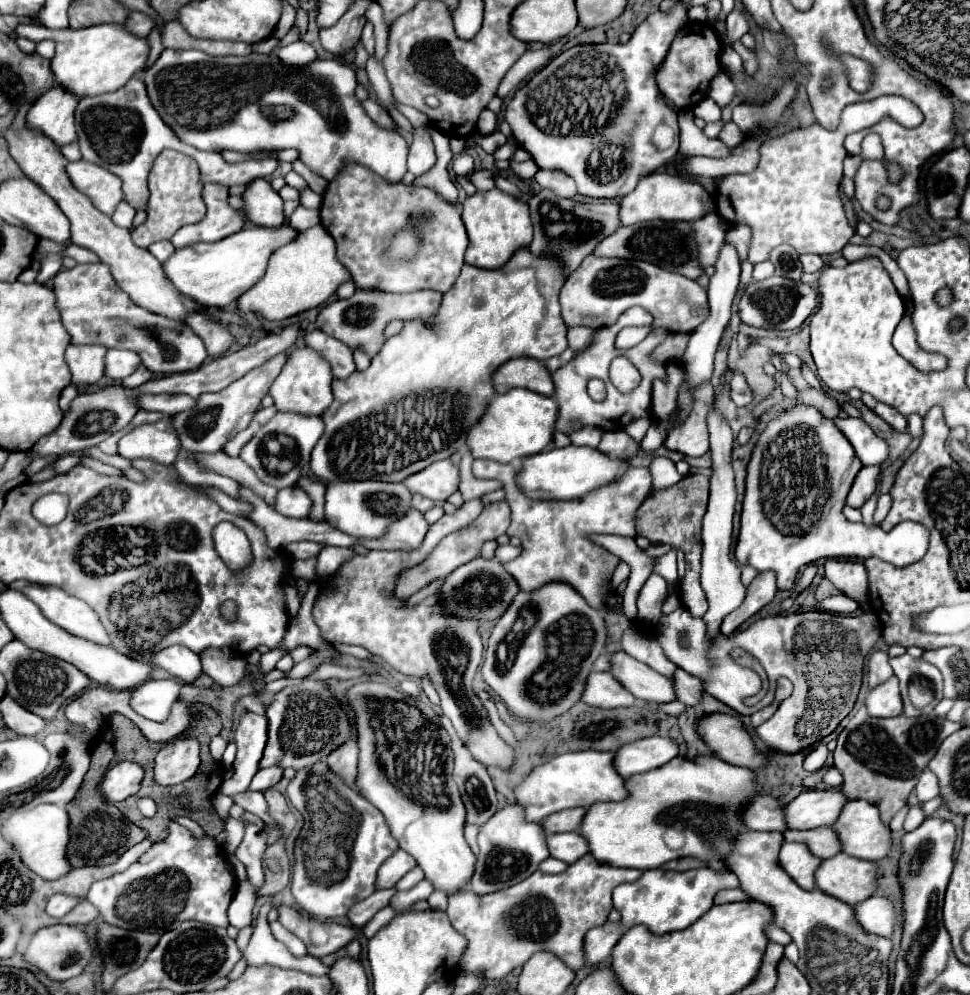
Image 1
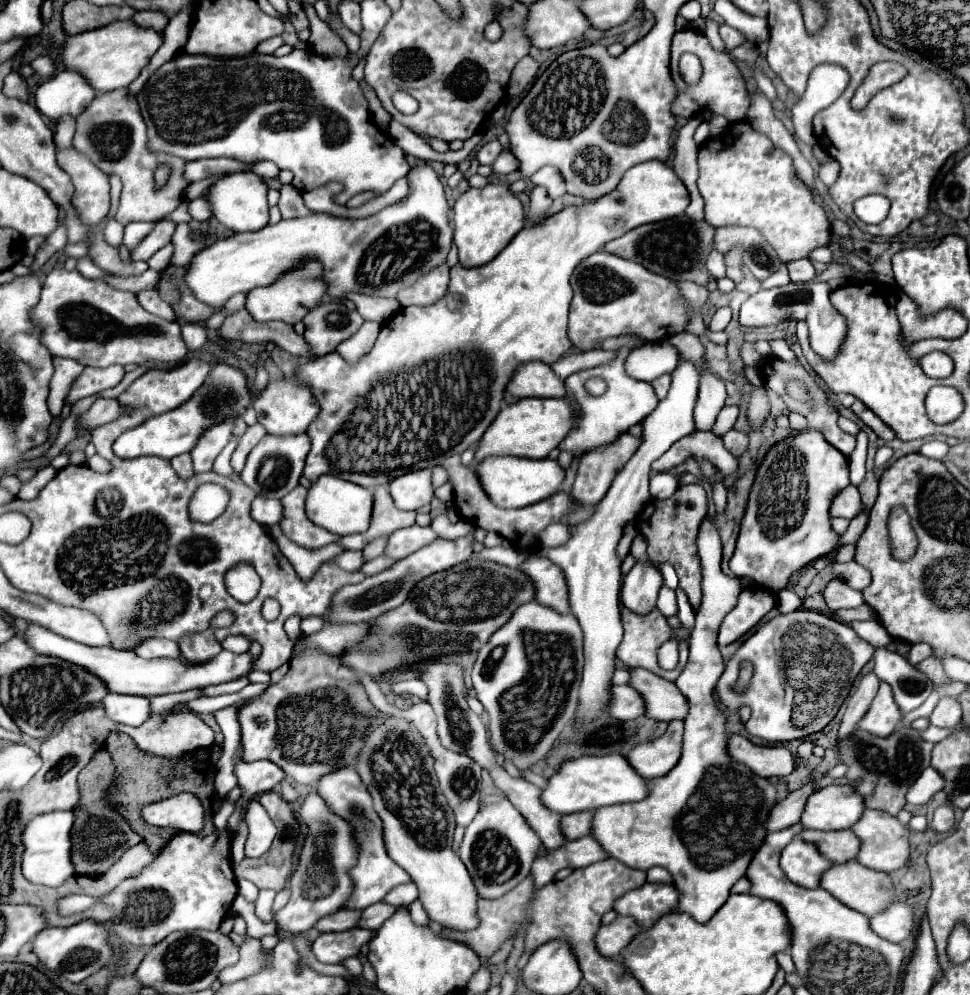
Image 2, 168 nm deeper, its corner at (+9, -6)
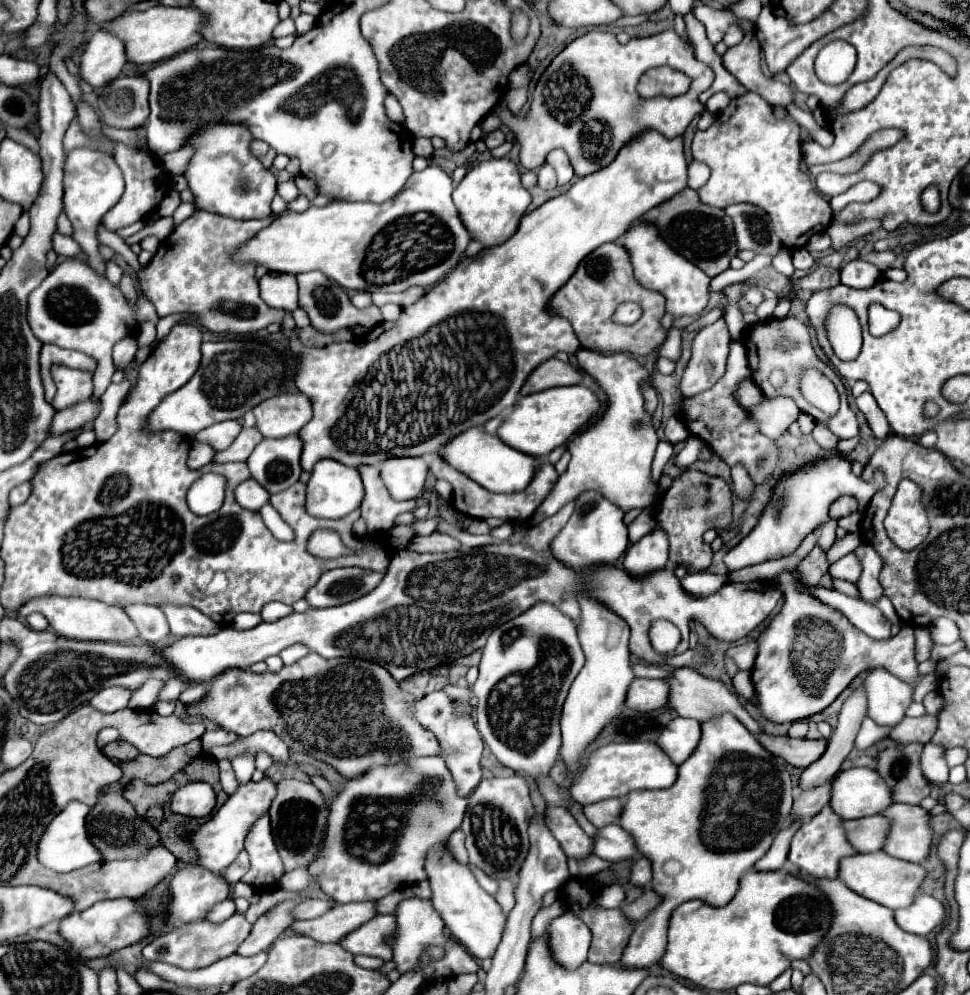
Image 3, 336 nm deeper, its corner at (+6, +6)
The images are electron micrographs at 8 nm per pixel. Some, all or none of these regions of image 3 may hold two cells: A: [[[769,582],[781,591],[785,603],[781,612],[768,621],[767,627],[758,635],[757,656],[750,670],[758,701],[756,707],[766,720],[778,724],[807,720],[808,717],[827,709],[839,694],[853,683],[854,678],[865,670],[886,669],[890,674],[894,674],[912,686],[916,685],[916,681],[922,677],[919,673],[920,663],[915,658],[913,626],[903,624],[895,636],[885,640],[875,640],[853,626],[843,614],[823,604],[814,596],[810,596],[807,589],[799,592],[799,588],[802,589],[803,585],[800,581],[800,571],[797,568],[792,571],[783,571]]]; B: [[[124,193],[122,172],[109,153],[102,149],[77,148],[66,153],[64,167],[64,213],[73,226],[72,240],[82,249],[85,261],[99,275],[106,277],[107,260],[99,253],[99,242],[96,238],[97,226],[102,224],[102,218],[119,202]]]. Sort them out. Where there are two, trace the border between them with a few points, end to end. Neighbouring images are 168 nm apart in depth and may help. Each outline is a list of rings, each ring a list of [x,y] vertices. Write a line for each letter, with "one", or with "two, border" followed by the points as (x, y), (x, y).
A: one
B: one

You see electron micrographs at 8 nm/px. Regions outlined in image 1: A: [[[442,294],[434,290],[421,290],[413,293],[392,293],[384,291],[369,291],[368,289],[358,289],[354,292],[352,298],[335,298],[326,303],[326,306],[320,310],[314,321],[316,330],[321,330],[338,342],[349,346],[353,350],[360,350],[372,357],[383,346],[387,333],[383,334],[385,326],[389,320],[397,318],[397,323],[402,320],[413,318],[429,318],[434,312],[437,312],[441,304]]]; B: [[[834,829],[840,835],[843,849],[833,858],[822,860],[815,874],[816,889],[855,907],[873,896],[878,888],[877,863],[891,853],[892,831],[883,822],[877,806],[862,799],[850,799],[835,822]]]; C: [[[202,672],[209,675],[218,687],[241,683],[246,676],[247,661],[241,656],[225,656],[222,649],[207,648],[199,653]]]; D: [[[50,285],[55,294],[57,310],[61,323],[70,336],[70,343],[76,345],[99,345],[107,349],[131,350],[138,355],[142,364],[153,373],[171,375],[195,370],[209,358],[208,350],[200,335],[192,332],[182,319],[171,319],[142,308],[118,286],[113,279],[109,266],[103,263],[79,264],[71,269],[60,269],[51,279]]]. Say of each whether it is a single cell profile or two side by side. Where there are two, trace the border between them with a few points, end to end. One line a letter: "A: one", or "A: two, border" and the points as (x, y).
A: one
B: two, border (842, 851), (860, 859), (872, 860), (876, 863)
C: one
D: one

